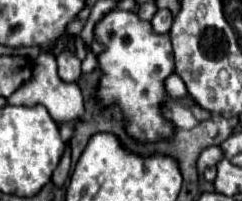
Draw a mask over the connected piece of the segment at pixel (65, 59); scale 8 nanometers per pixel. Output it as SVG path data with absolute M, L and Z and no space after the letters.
M73 47L57 57L57 67L59 67L59 77L65 83L77 83L77 79L81 77L81 61L73 55Z

